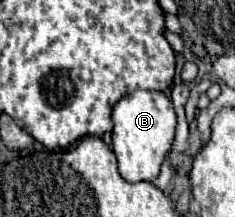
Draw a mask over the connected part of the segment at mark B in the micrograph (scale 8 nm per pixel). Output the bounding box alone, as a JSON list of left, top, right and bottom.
[112,90,176,182]

